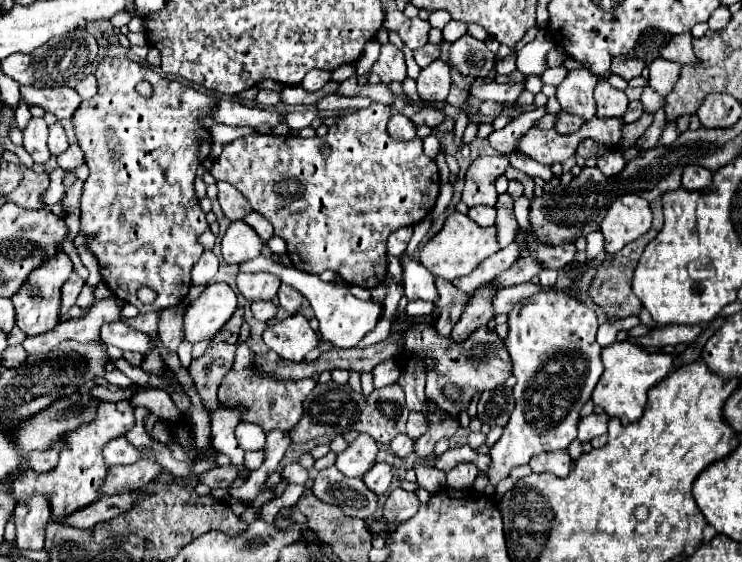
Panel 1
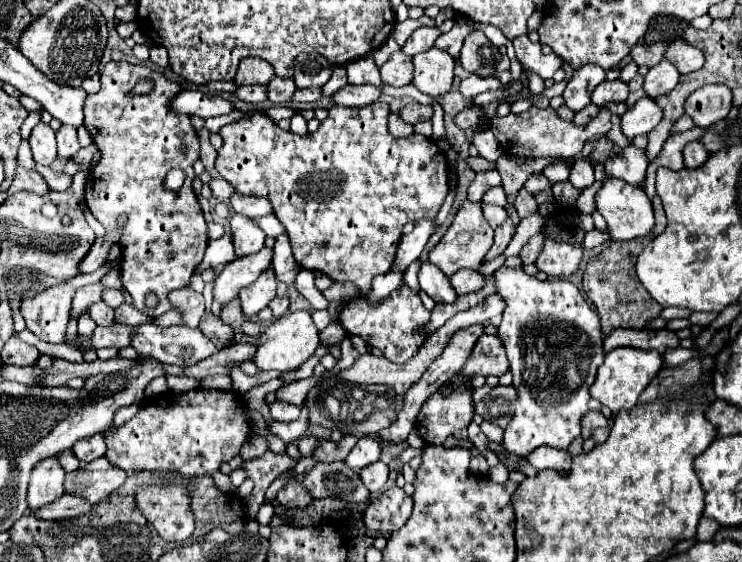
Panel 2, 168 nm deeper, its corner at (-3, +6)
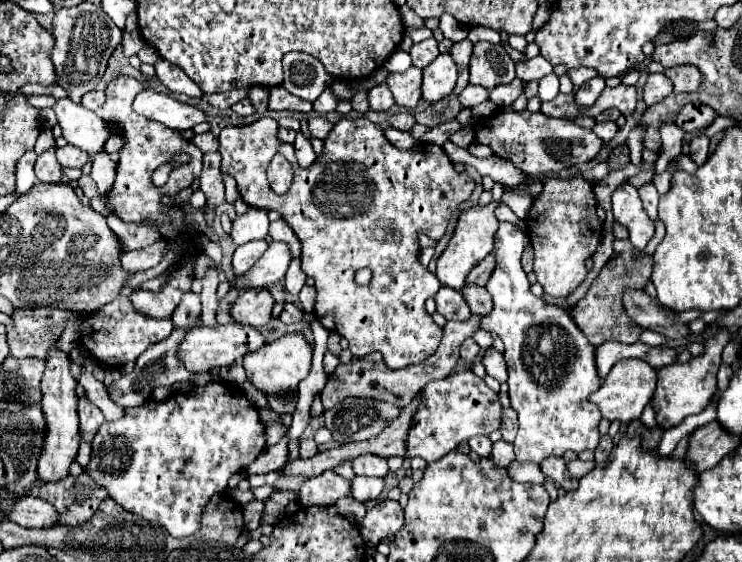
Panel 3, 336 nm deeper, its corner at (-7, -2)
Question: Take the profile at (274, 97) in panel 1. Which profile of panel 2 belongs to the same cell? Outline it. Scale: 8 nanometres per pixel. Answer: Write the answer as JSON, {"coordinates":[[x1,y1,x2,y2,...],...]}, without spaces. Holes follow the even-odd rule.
{"coordinates":[[239,86,235,90,235,96,239,96,239,100,243,102,257,104,257,102,267,100,267,88,265,86]]}

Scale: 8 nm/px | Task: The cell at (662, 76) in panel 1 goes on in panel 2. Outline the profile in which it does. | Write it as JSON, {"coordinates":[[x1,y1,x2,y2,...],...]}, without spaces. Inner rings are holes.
{"coordinates":[[661,60,657,66,649,68,649,72,645,74,643,90,649,98,655,98,655,96,671,92,677,82,679,82,677,68,669,60]]}

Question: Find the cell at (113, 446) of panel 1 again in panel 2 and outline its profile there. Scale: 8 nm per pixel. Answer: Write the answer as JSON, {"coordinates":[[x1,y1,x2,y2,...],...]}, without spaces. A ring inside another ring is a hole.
{"coordinates":[[95,434,95,436,89,436,89,438,83,438,83,440,75,442,73,452,81,462,91,462,91,460,101,458,105,454,103,434]]}

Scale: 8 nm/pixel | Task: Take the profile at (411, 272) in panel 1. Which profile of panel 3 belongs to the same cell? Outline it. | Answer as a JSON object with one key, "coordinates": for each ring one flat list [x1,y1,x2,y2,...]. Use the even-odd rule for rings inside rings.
{"coordinates":[[447,286,439,288,439,292,435,294,435,302,437,302,437,312,443,314,447,320,467,320,471,316,461,292,451,290]]}

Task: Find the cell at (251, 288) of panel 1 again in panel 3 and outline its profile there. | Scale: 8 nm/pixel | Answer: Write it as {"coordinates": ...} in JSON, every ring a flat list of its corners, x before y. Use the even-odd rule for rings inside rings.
{"coordinates":[[267,288,259,290,243,290,231,308,231,316,239,324,261,328,271,320,275,298]]}

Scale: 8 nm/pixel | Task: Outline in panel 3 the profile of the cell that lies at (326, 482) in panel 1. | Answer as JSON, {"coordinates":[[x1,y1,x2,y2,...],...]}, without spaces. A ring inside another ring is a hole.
{"coordinates":[[327,470,315,478,307,478,299,490,303,506,333,506,339,498,351,496,351,482]]}

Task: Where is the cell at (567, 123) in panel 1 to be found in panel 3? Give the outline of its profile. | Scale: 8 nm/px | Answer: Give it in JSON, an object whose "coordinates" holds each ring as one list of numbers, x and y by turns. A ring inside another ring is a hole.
{"coordinates":[[597,122,597,124,593,126,593,132,595,132,603,142,609,142,609,140,615,136,615,132,617,132,617,124,615,124,615,122]]}

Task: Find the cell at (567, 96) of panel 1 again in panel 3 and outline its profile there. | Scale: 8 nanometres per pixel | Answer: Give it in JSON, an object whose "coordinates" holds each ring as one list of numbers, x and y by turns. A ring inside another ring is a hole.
{"coordinates":[[591,78,591,80,587,80,579,90,577,90,577,94,575,94,575,104,579,106,579,108,589,108,589,106,593,106,595,104,595,100,599,98,599,94,603,92,603,88,605,88,605,80,603,78]]}

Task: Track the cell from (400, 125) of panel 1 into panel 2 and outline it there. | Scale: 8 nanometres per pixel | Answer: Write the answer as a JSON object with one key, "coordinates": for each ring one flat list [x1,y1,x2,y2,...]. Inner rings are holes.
{"coordinates":[[389,114,389,132,397,138,405,138,405,136,413,134,413,126,403,122,399,114]]}

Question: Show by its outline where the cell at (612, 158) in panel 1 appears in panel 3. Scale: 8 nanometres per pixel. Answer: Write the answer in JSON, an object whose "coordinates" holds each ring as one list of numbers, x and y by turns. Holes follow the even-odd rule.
{"coordinates":[[645,182,641,188,639,188,639,196,643,200,643,208,645,212,649,214,651,220,657,220,657,200,659,200,659,194,653,186,653,182]]}

